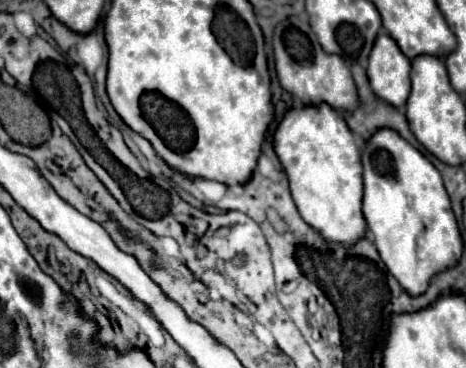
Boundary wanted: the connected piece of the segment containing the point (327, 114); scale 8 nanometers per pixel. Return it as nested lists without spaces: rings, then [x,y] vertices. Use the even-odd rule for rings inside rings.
[[[327,103],[319,105],[303,105],[293,107],[285,113],[283,121],[277,125],[273,135],[273,149],[283,165],[283,171],[289,177],[289,187],[293,201],[303,217],[313,229],[317,229],[327,241],[337,241],[343,245],[353,245],[357,239],[365,235],[365,219],[361,213],[361,197],[363,197],[363,179],[361,179],[361,157],[347,127],[345,119],[337,109]]]

